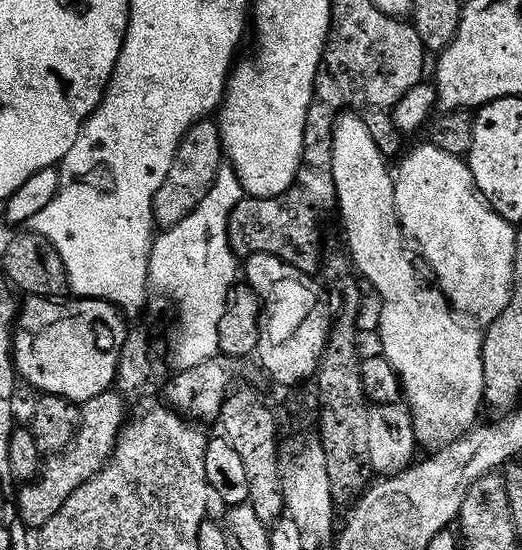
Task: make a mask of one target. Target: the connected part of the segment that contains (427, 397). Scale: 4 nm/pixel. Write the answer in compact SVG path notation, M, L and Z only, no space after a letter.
M345 112L335 119L332 126L332 171L334 172L334 184L336 185L336 201L338 203L338 214L344 217L344 230L348 233L347 253L350 255L351 261L354 263L355 269L358 271L359 277L370 283L380 296L380 329L378 337L384 345L382 355L396 370L396 374L400 379L400 389L402 391L403 401L412 412L412 423L416 429L416 440L421 447L429 446L433 452L439 452L446 446L452 446L455 442L460 441L469 433L468 430L476 422L476 417L480 414L480 406L485 405L484 401L484 361L482 360L482 352L484 351L484 335L485 331L481 329L475 318L469 318L467 314L461 314L455 309L451 302L444 297L444 294L435 285L429 284L424 286L422 279L416 275L416 266L410 259L404 255L405 235L402 233L400 217L396 214L396 183L394 181L393 171L388 171L390 166L389 159L384 157L384 153L380 150L380 144L377 135L372 135L372 130L359 118L361 115L356 112Z

